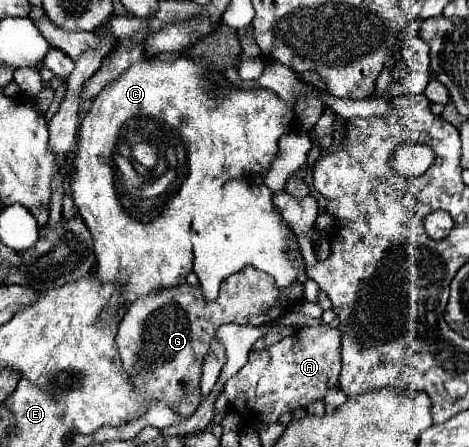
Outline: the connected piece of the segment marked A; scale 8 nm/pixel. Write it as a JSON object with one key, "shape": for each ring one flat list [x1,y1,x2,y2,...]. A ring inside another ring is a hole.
{"shape":[[319,325,299,329,267,349,251,351,245,367,233,375,223,389,231,411,239,413,249,427,261,431,263,427,277,423,283,413,291,413,299,407,307,407,317,399,323,399,329,389,337,387,339,381,339,343,339,329]]}

